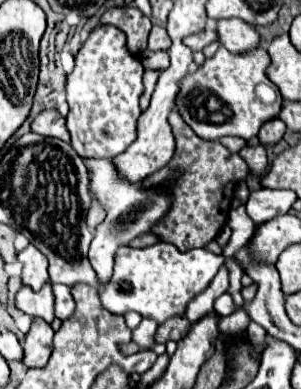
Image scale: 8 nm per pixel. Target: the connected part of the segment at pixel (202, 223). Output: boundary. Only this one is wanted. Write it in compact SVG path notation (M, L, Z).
M177 110L171 112L169 122L173 126L173 134L177 140L175 158L171 158L171 162L165 166L163 172L155 172L145 182L145 186L163 182L163 178L167 178L167 174L175 166L183 166L183 178L179 178L179 182L175 182L175 190L171 190L173 194L171 214L167 214L167 218L163 218L163 222L159 222L159 226L155 226L155 230L151 232L159 234L161 240L175 244L179 250L203 248L207 242L211 242L219 234L221 226L227 222L227 212L233 200L235 184L239 180L245 180L247 164L243 164L243 158L239 158L239 154L229 152L223 144L199 138L187 126L187 122L181 118Z

